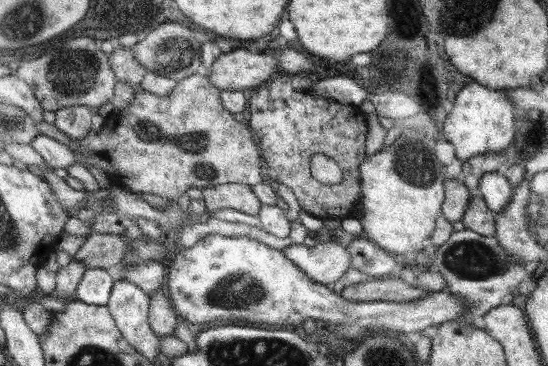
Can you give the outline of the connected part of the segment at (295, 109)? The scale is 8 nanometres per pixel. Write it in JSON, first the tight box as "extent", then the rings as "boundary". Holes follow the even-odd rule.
{"extent":[249,74,369,220],"boundary":[[[279,74],[273,81],[253,91],[249,98],[249,124],[259,138],[262,147],[263,167],[273,185],[284,184],[294,192],[301,209],[317,219],[343,220],[356,216],[356,209],[362,197],[361,175],[359,166],[367,158],[366,139],[369,122],[360,107],[343,104],[333,99],[317,97],[311,92],[295,91],[291,86],[290,74]],[[323,154],[333,158],[341,168],[343,181],[337,185],[325,185],[313,178],[310,170],[310,158]]]}

